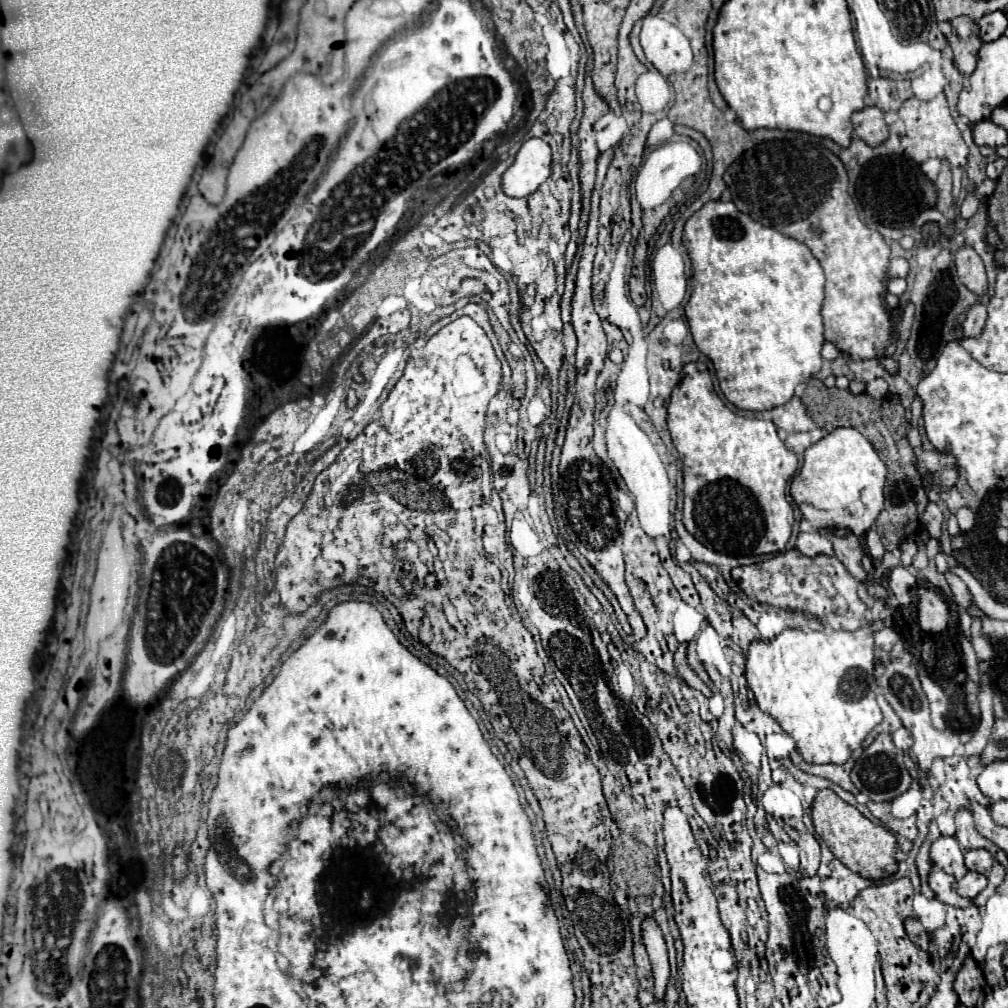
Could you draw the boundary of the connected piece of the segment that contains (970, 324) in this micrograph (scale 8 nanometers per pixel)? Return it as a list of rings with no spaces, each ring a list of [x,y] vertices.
[[[976,303],[967,313],[966,319],[962,324],[963,337],[976,337],[983,331],[987,320],[987,305]]]

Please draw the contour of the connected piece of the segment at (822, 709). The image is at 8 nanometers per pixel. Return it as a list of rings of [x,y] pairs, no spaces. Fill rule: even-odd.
[[[868,626],[856,632],[802,632],[798,628],[786,628],[774,640],[754,640],[750,644],[746,656],[748,686],[752,686],[758,706],[776,718],[796,740],[796,748],[808,764],[844,764],[850,754],[860,748],[868,732],[882,722],[882,712],[876,704],[876,664],[872,648],[874,638]]]

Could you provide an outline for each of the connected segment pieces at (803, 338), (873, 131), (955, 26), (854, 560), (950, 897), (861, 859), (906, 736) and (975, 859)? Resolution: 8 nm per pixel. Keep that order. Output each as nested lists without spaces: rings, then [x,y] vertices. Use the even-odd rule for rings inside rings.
[[[712,200],[706,202],[698,212],[694,212],[686,226],[684,226],[684,236],[682,236],[682,244],[690,254],[692,260],[692,270],[694,270],[694,280],[698,282],[692,290],[692,296],[686,304],[686,320],[692,332],[692,338],[698,346],[698,350],[708,356],[714,364],[718,382],[720,382],[720,390],[724,392],[726,400],[732,402],[736,408],[740,410],[770,410],[772,406],[780,406],[784,402],[788,402],[794,396],[794,390],[800,382],[810,380],[822,366],[822,344],[824,344],[824,328],[822,328],[822,316],[820,316],[820,306],[824,300],[824,272],[818,264],[818,260],[814,258],[814,254],[808,250],[808,246],[804,246],[802,242],[780,234],[774,228],[766,228],[760,222],[752,220],[750,216],[742,214],[740,210],[736,210],[736,206],[732,202],[722,202],[722,200]]]
[[[866,106],[852,114],[854,134],[862,138],[868,146],[878,146],[888,138],[888,126],[884,122],[884,112],[876,106]]]
[[[958,16],[952,20],[952,36],[948,38],[954,50],[954,62],[962,74],[972,74],[978,60],[978,50],[982,40],[978,36],[978,24],[968,16]]]
[[[830,528],[828,536],[830,536],[830,542],[834,546],[834,556],[846,566],[846,570],[858,582],[864,582],[868,574],[862,568],[862,544],[860,544],[860,538],[856,534],[852,534],[850,530],[846,532],[846,536],[838,536],[834,532],[834,528]]]
[[[934,868],[928,876],[928,884],[934,890],[936,898],[944,904],[952,904],[956,908],[968,908],[972,906],[970,898],[962,898],[956,892],[956,878],[952,878],[952,874],[946,874],[940,868]]]
[[[820,790],[816,794],[812,804],[812,822],[814,822],[816,834],[826,842],[830,852],[852,872],[870,880],[888,878],[896,874],[898,870],[898,862],[894,858],[898,848],[896,836],[888,828],[880,824],[872,824],[854,806],[838,798],[832,790]]]
[[[900,728],[900,730],[896,730],[894,734],[892,734],[892,740],[894,740],[894,744],[896,744],[896,748],[900,748],[900,750],[910,750],[910,746],[912,746],[912,736],[910,736],[910,732],[906,730],[906,728]]]
[[[968,850],[968,852],[964,852],[964,862],[966,862],[968,870],[974,870],[974,872],[988,876],[994,858],[990,856],[988,850]]]

